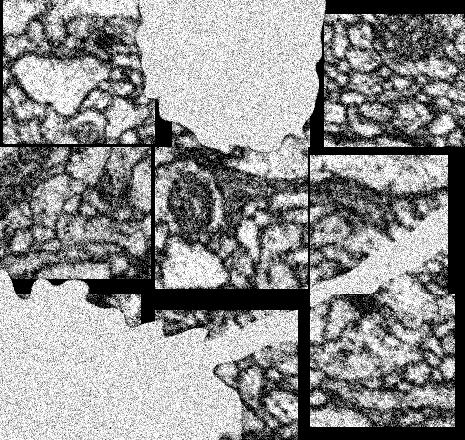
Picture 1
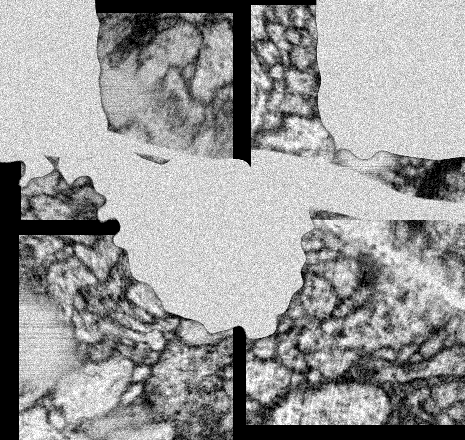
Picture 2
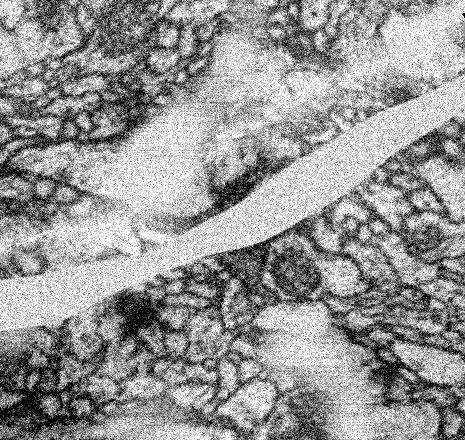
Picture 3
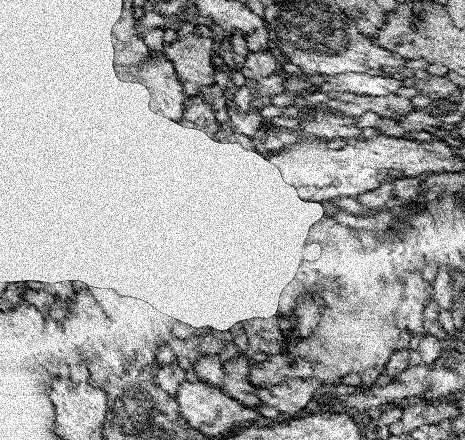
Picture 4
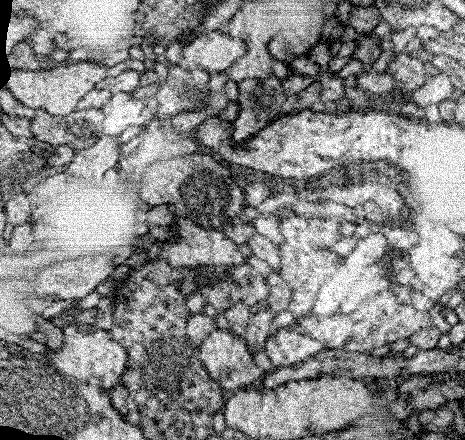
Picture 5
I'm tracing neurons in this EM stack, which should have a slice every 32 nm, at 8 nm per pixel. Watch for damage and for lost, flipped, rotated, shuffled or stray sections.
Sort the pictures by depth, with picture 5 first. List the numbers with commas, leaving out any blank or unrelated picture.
5, 1, 3, 4, 2

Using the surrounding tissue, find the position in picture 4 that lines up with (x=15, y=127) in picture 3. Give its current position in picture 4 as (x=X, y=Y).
(x=449, y=123)

